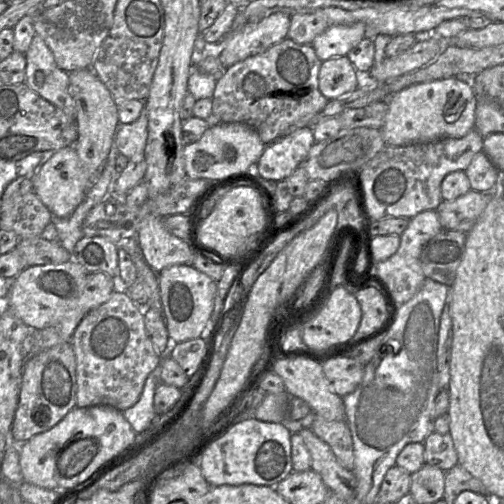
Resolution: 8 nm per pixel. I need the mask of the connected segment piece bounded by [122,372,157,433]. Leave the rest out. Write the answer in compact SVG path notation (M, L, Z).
M151 372L145 380L138 401L132 407L122 411L123 416L136 433L147 430L156 416L153 406L156 386L157 379Z

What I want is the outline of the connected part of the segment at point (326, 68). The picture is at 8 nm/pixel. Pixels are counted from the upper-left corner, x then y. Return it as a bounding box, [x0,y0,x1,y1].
[319,56,363,100]

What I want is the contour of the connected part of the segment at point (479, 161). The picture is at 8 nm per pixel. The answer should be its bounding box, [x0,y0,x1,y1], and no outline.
[465,151,502,192]

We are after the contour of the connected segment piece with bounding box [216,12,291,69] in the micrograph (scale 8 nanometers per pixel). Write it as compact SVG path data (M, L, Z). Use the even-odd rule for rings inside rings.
M277 12L242 30L228 33L217 44L217 55L227 69L248 57L261 54L276 43L288 38L291 15Z

